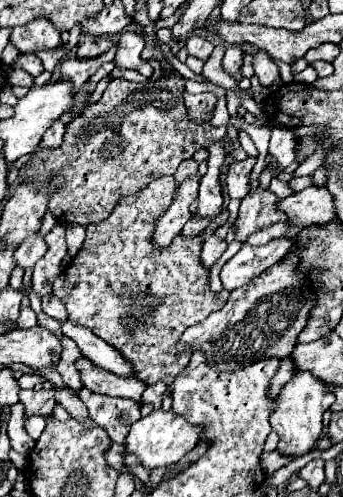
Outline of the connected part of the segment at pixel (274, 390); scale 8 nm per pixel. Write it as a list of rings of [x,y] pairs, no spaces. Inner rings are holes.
[[[283,357],[283,361],[281,361],[281,365],[279,365],[279,369],[277,369],[277,373],[275,373],[275,377],[271,379],[271,385],[269,385],[269,395],[267,397],[271,397],[271,399],[275,399],[277,395],[279,395],[279,391],[281,391],[281,387],[293,377],[297,373],[297,369],[295,369],[295,363],[293,363],[293,359],[291,357]]]

